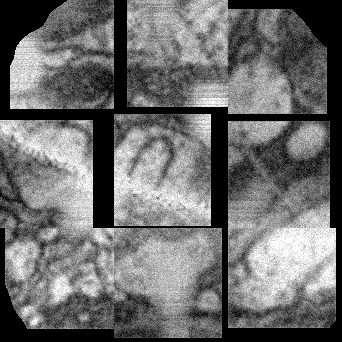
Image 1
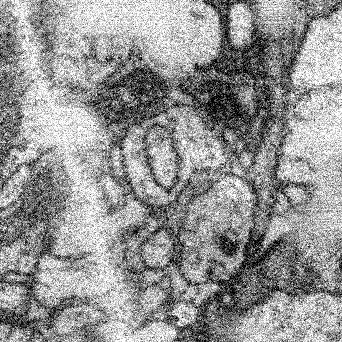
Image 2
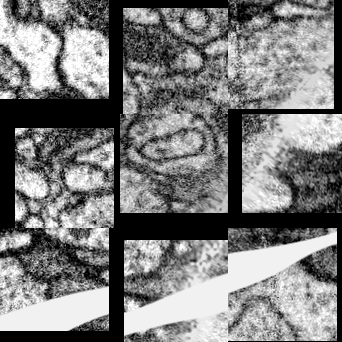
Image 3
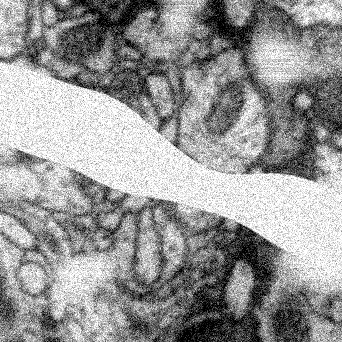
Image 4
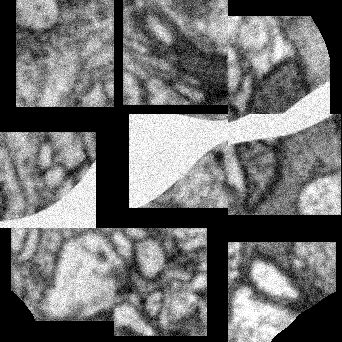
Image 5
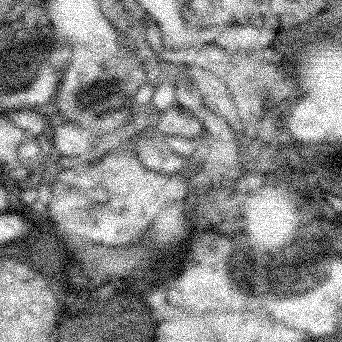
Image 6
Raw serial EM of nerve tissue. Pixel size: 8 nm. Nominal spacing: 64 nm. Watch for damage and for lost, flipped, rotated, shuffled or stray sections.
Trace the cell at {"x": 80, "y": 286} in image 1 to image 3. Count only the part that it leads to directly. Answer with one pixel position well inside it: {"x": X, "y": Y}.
{"x": 34, "y": 226}

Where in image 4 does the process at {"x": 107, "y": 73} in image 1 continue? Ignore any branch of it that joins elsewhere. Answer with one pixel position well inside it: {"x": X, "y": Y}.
{"x": 56, "y": 244}

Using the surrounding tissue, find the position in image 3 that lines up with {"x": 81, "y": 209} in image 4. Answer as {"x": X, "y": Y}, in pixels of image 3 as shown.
{"x": 129, "y": 103}

